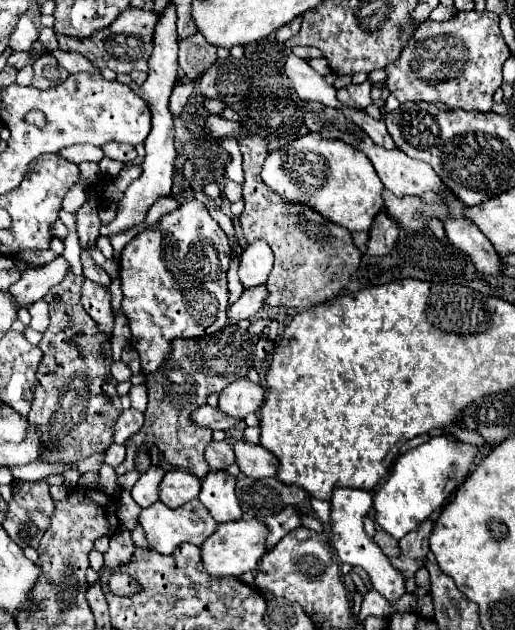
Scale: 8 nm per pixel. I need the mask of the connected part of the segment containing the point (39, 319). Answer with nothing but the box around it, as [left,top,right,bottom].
[30,299,48,331]

